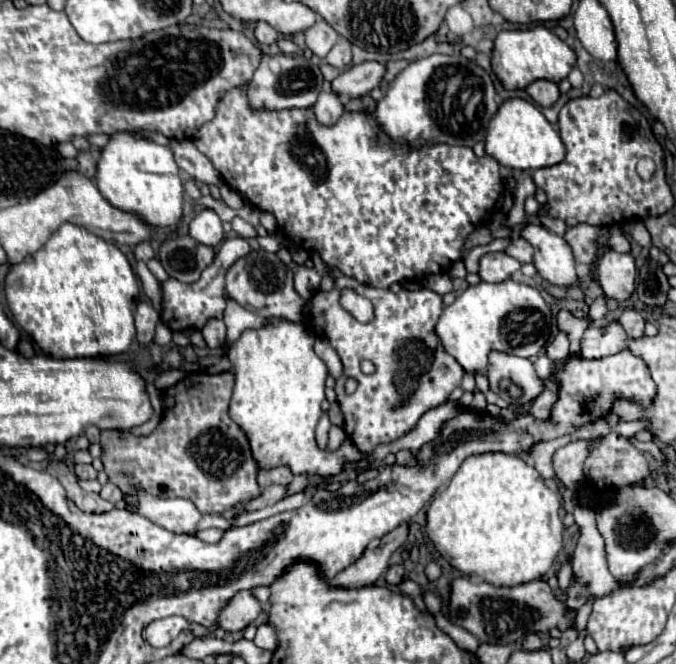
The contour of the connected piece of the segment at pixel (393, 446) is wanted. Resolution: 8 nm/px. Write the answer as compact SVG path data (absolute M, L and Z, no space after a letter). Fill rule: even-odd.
M444 402L442 406L428 410L414 424L414 430L410 430L408 434L404 434L402 438L398 438L398 442L379 445L374 450L374 458L377 461L382 461L388 454L396 454L402 448L408 448L412 452L418 450L418 448L422 448L424 444L432 442L440 434L440 428L444 426L444 422L448 422L450 418L454 418L460 412L460 408L462 408L460 402Z

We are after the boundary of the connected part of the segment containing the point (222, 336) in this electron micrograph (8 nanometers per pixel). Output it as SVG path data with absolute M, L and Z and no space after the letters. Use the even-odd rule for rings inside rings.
M210 318L206 322L206 326L202 328L202 336L208 344L208 348L222 348L224 340L226 340L226 326L222 320L218 318Z

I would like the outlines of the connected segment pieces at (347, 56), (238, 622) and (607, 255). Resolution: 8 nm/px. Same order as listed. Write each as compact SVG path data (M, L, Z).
M338 42L332 46L328 52L328 64L336 68L346 68L352 62L352 52L350 52L350 42Z
M240 590L222 608L222 614L218 614L216 624L226 632L238 632L244 630L260 612L262 612L262 604L252 596L252 592Z
M608 248L598 260L598 280L608 298L614 300L626 300L634 292L634 280L636 280L636 266L634 256L620 254Z

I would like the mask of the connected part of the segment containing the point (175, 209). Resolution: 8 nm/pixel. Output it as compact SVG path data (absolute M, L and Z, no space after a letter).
M116 132L116 134L110 136L108 144L100 152L100 160L98 160L94 180L96 180L96 186L98 186L100 194L112 206L116 206L120 210L126 210L126 212L134 212L156 228L176 230L176 226L180 224L184 188L182 188L182 180L180 180L180 168L174 162L174 154L172 154L170 146L160 146L160 144L156 144L152 140L146 140L146 138L136 138L134 132Z

